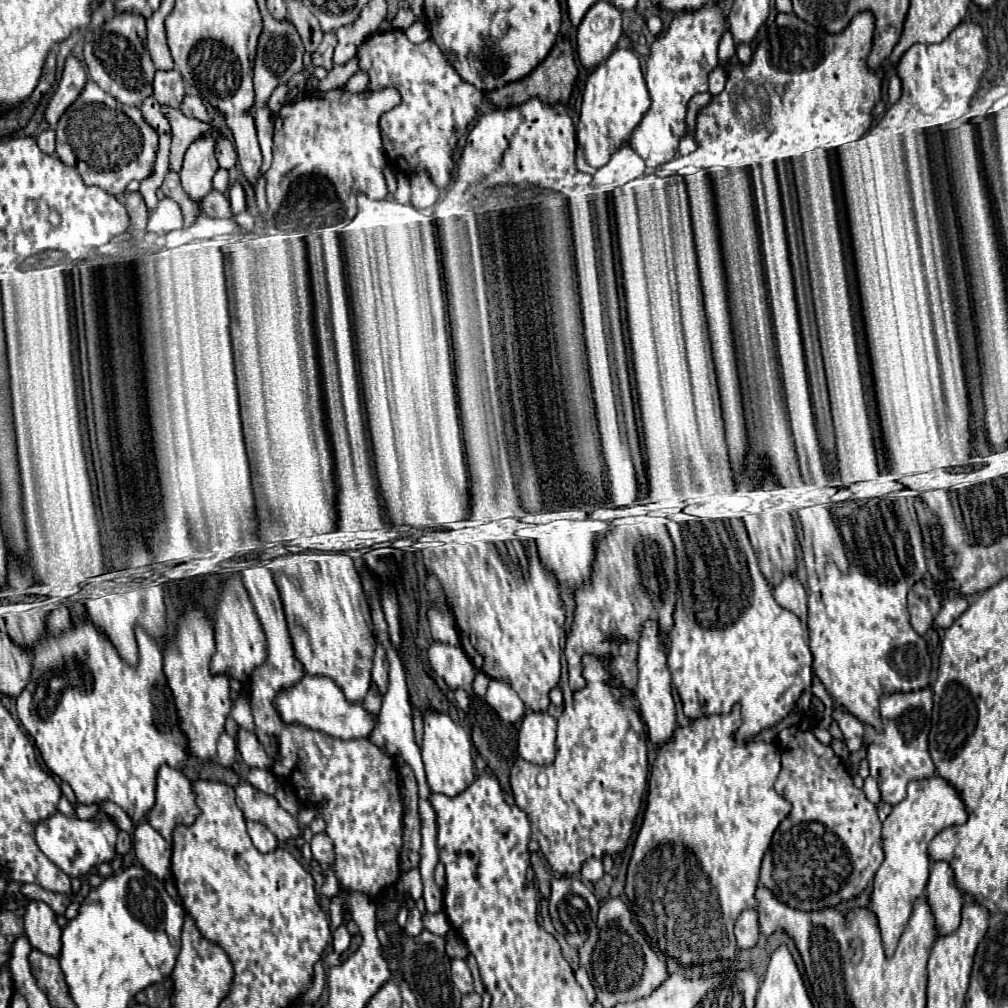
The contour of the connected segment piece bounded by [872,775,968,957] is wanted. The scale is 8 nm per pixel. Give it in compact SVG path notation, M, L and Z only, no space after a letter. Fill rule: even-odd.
M940 775L910 781L906 799L894 805L892 813L886 817L884 827L882 827L882 847L884 847L886 857L874 877L872 911L878 917L882 943L888 957L896 949L896 943L912 913L914 899L922 897L926 891L930 865L932 865L930 855L928 855L928 843L942 829L960 825L966 819L968 819L968 813L966 813L966 805L960 793Z

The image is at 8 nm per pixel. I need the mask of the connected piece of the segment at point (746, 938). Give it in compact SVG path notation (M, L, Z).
M746 909L740 913L740 917L736 919L734 935L740 949L750 949L756 945L760 931L758 931L758 919L756 919L754 909Z

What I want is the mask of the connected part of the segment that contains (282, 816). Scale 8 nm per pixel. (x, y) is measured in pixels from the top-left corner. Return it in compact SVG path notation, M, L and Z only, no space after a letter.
M248 783L236 785L234 791L236 791L236 805L244 813L246 821L260 821L278 837L280 843L302 847L304 839L298 837L300 831L296 827L296 819L290 813L286 813L274 797L264 795L262 791L254 789Z

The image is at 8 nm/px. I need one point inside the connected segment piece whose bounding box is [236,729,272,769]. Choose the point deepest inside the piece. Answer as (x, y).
(252, 753)

